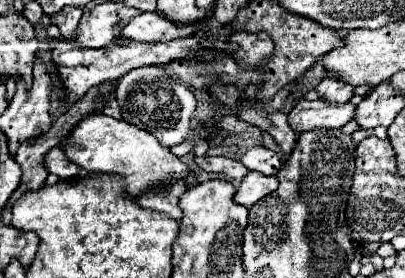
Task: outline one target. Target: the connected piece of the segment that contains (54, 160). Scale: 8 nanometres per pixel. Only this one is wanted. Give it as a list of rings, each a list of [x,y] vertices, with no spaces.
[[[61,144],[55,146],[55,148],[47,154],[47,158],[45,158],[45,168],[47,168],[49,172],[57,174],[61,180],[69,180],[69,178],[81,176],[81,172],[83,172],[75,162],[71,162],[71,160],[67,158],[65,148],[63,148]]]

